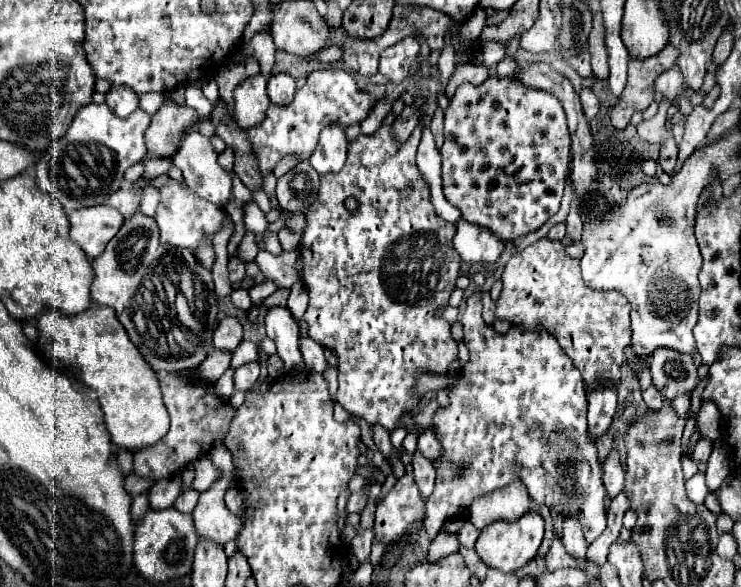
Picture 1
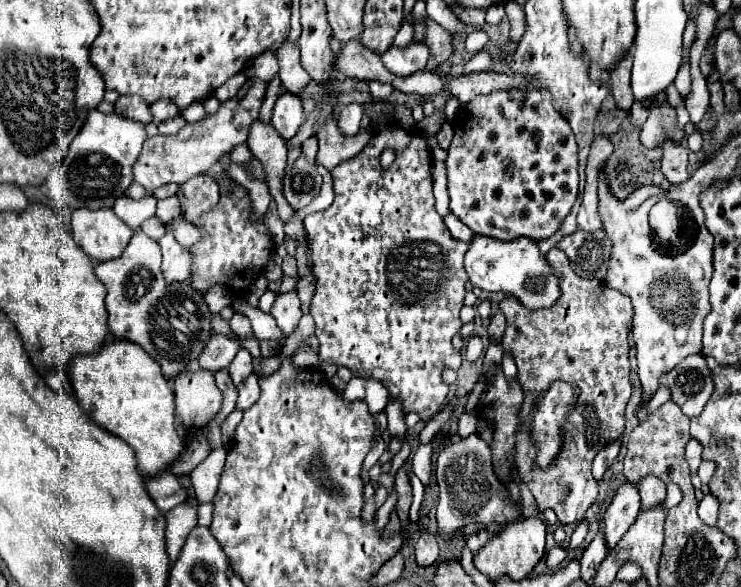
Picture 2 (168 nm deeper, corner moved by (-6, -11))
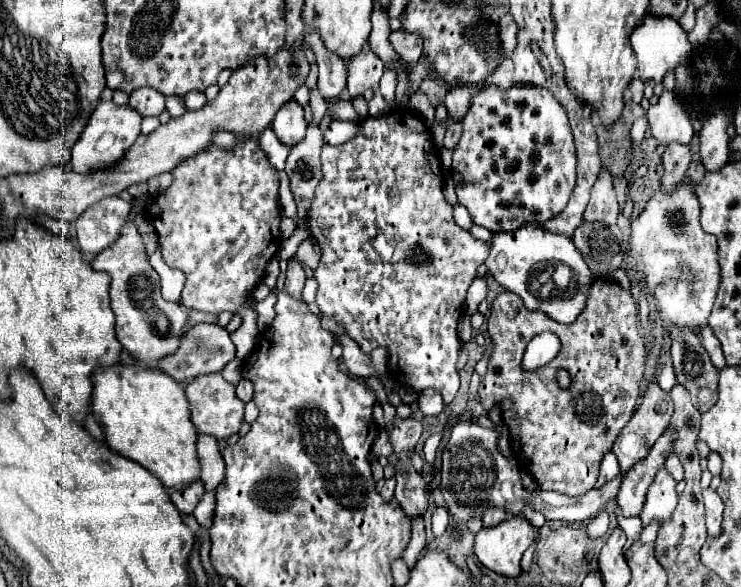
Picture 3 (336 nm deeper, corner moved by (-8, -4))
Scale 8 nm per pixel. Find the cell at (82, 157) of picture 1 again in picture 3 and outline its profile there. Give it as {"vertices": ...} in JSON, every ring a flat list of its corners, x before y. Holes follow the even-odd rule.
{"vertices":[[100,102,92,112,82,136,72,148,72,170,80,174,90,174,92,170,114,166,124,152,134,144,140,136,140,120,142,116,134,112,130,106,118,106,114,102]]}

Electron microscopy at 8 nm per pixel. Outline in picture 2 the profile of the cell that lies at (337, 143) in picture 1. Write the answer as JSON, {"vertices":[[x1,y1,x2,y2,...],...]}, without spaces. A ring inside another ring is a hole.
{"vertices":[[350,103,342,109,342,113,338,115,338,127,342,133,346,133,346,137,354,137,360,130,360,121,362,121,364,109,356,103]]}

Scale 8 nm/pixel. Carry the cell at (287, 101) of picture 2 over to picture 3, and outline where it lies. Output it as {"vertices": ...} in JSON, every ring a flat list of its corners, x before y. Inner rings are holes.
{"vertices":[[290,100,290,104,284,104,272,122,272,130,284,146,302,142,306,136,306,126,308,124,304,120,304,110,294,100]]}

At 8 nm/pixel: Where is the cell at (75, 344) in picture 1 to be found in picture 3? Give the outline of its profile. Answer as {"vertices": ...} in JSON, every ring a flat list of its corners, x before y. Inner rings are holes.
{"vertices":[[122,362,98,370,92,378,92,414,104,430,112,452,140,464,170,490,182,490,200,478,196,454,198,430,190,420,190,404,182,384,176,384,176,380,160,370,134,368]]}

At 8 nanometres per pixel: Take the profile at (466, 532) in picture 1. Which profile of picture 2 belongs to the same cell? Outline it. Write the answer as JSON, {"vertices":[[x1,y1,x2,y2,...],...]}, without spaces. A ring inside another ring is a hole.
{"vertices":[[478,531,478,533,474,533,474,535,470,535,468,537,468,541,466,541,466,545,468,545,468,549,472,551,472,553,476,553,476,551,480,551,480,547,484,547,486,545,486,541,490,539,490,535,486,533,486,531]]}

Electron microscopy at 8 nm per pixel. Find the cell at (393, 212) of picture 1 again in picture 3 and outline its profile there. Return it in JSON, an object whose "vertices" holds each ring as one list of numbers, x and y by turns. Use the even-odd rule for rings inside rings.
{"vertices":[[390,112,388,116,380,116,380,118,364,118,358,126,358,132,354,134,354,138,350,138,348,142,340,144,340,146,324,146,322,148,322,180,318,184,318,190,316,190,316,198,312,202,312,208,308,212,308,226,310,226,310,234,312,238,320,244,322,248,322,258,320,258,320,266,314,270,314,278,318,282,318,290,316,290,316,304,320,308,320,312,328,318,334,318,338,320,348,336,352,340,358,342,358,346,362,348,362,352,372,352,374,348,382,346,388,350,388,372,392,374,390,378,398,384,406,384,406,388,412,388,416,392,422,392,426,388,436,388,442,398,444,398,444,404,450,404,460,388,460,378,458,378,458,372,456,372,456,358,458,358,458,352,462,348,462,342,458,338,458,322,464,314,464,298,466,298,466,290,468,286,472,284,472,280,478,276,478,268,480,264,486,260,486,252,490,250,490,246,478,238,474,238,470,232,462,230,456,220,454,220,454,212,452,212,452,206,444,200,444,194,442,194,442,182,444,182,444,174,442,174,442,166,440,166,440,158,438,158,438,152,432,144,432,138,430,138,430,132,426,128,426,124,414,116,412,112],[380,232,380,236,378,236],[380,240,384,242,382,250,378,252,374,242],[384,250,390,250,390,258,384,256]]}

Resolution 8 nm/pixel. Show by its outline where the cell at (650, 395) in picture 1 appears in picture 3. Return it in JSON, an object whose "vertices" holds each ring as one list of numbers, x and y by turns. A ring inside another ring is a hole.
{"vertices":[[662,364,660,370,658,370,658,386,664,390,664,392,670,392,670,388,676,384,676,376,674,376,674,370,672,370,672,364]]}

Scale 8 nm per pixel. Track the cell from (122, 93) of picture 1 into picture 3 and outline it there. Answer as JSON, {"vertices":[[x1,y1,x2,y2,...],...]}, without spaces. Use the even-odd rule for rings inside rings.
{"vertices":[[138,88,128,102,140,116,160,116,164,112,164,96,154,88]]}

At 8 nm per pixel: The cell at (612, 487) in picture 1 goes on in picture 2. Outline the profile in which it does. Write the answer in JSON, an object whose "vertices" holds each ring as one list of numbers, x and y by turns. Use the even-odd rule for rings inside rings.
{"vertices":[[628,481,622,483,604,513,604,535,610,549,622,539,628,527,636,521,638,509,640,509,638,489]]}

